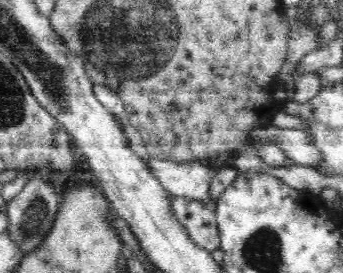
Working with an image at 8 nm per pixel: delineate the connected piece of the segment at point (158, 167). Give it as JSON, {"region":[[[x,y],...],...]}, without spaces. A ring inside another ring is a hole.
{"region":[[[150,157],[147,167],[161,181],[170,196],[195,200],[201,204],[210,201],[210,188],[217,168],[195,162],[159,160]]]}

